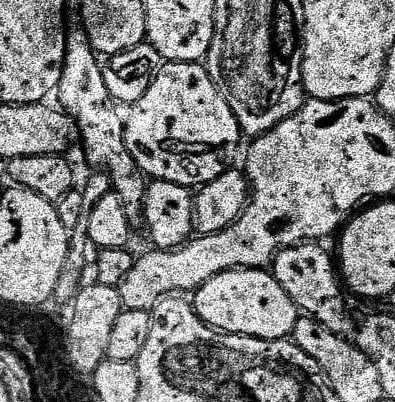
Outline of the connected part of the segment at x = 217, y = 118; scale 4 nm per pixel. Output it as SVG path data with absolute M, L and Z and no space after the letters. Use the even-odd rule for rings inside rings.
M162 63L160 75L165 76L165 92L150 94L142 98L132 109L127 120L125 147L129 149L133 163L149 175L150 181L175 182L190 190L200 190L205 184L215 182L224 172L230 171L233 155L243 141L241 124L235 118L232 103L224 91L217 89L215 81L209 77L204 63L182 64Z

